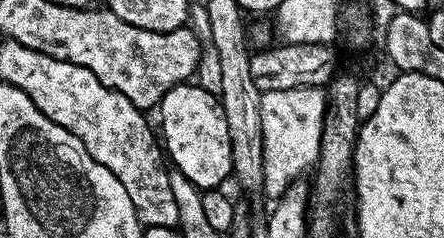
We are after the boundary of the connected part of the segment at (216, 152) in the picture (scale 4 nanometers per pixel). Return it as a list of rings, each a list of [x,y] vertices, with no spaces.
[[[184,82],[173,86],[163,95],[157,105],[158,112],[163,119],[161,140],[170,163],[181,174],[185,174],[185,178],[189,178],[196,188],[218,189],[222,185],[219,183],[231,176],[229,126],[225,122],[225,110],[218,96],[209,94],[209,90],[201,90],[194,82]]]

